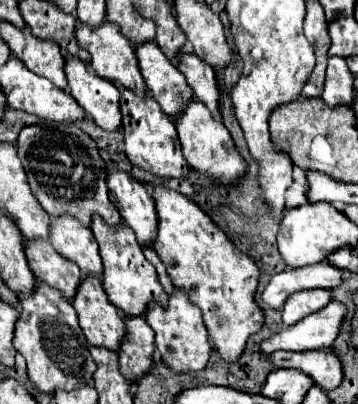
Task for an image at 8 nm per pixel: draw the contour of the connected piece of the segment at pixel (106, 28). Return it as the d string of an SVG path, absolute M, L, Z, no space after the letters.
M105 21L103 25L99 27L87 27L83 23L77 25L77 43L81 49L89 51L91 53L91 67L95 69L95 73L107 81L117 81L121 83L121 87L129 87L131 91L137 91L137 95L145 95L147 97L147 87L145 87L145 81L143 81L143 75L139 71L139 65L137 65L137 57L135 57L135 49L133 45L121 35L119 27Z

